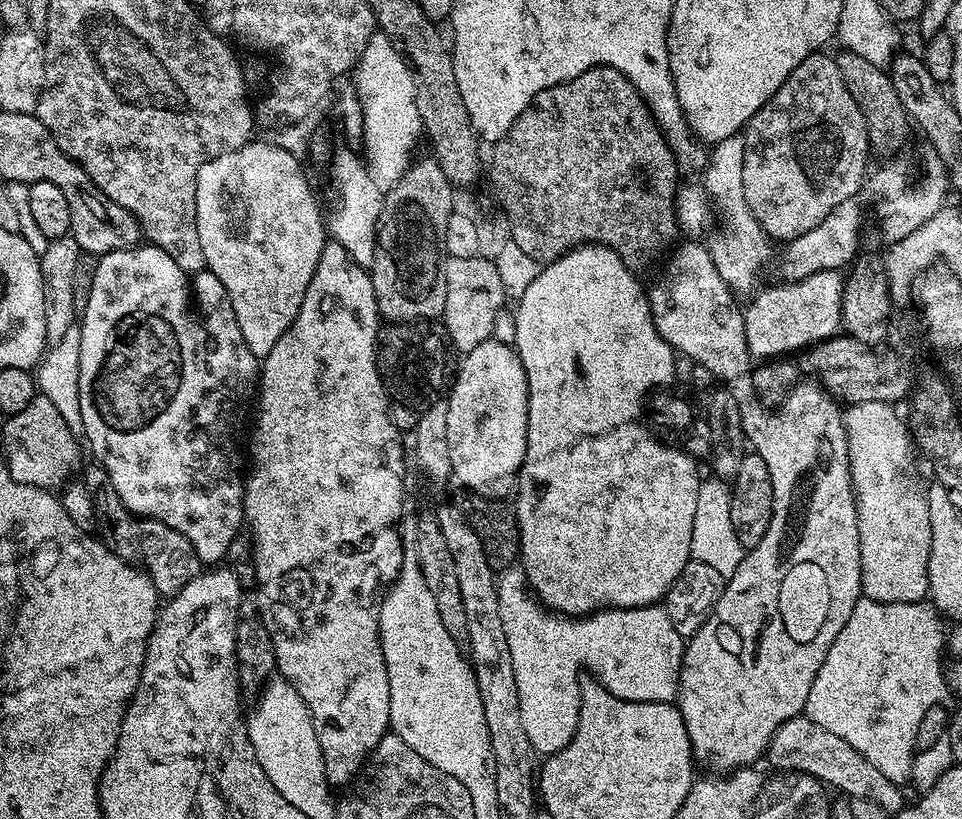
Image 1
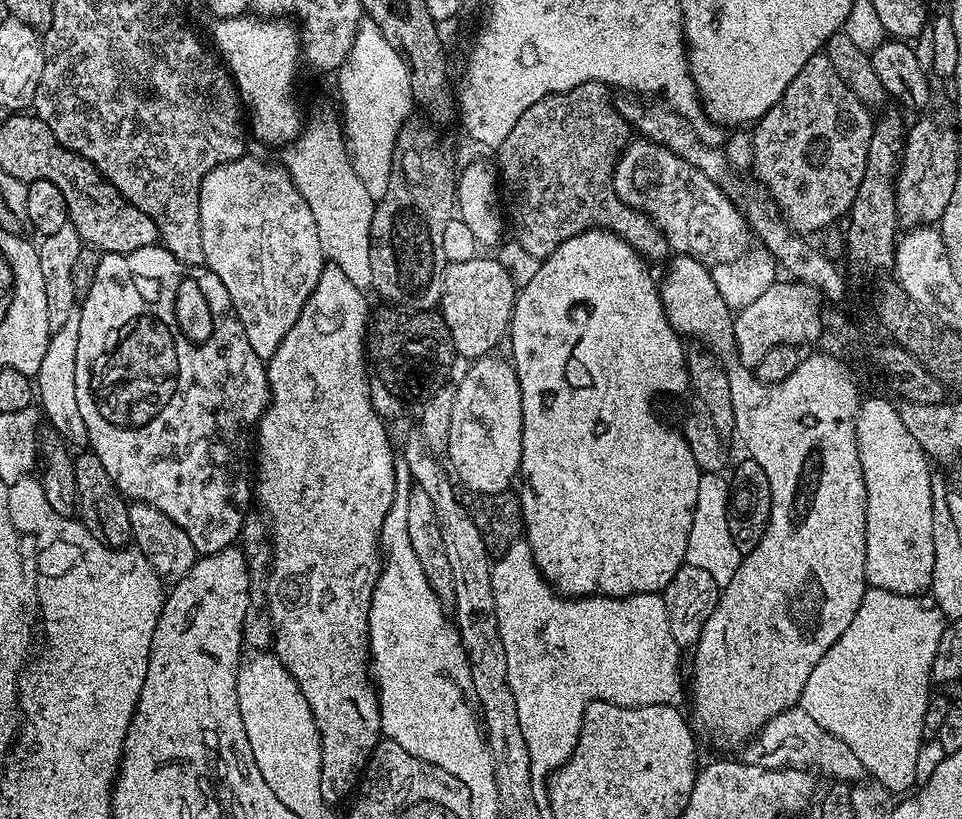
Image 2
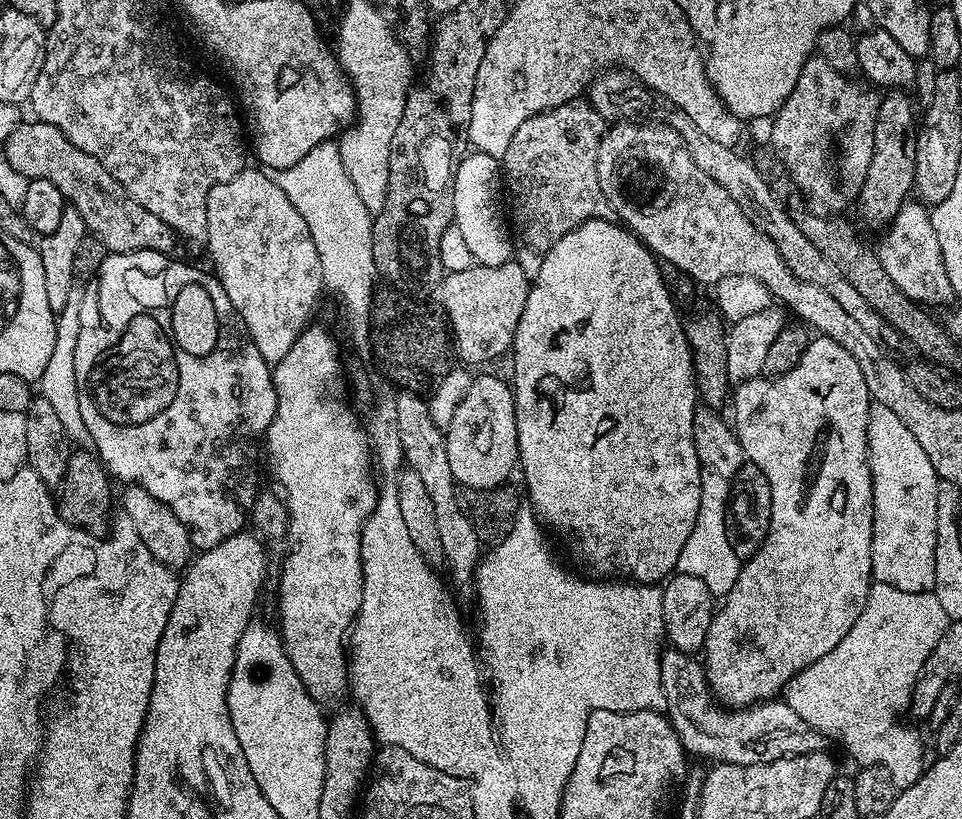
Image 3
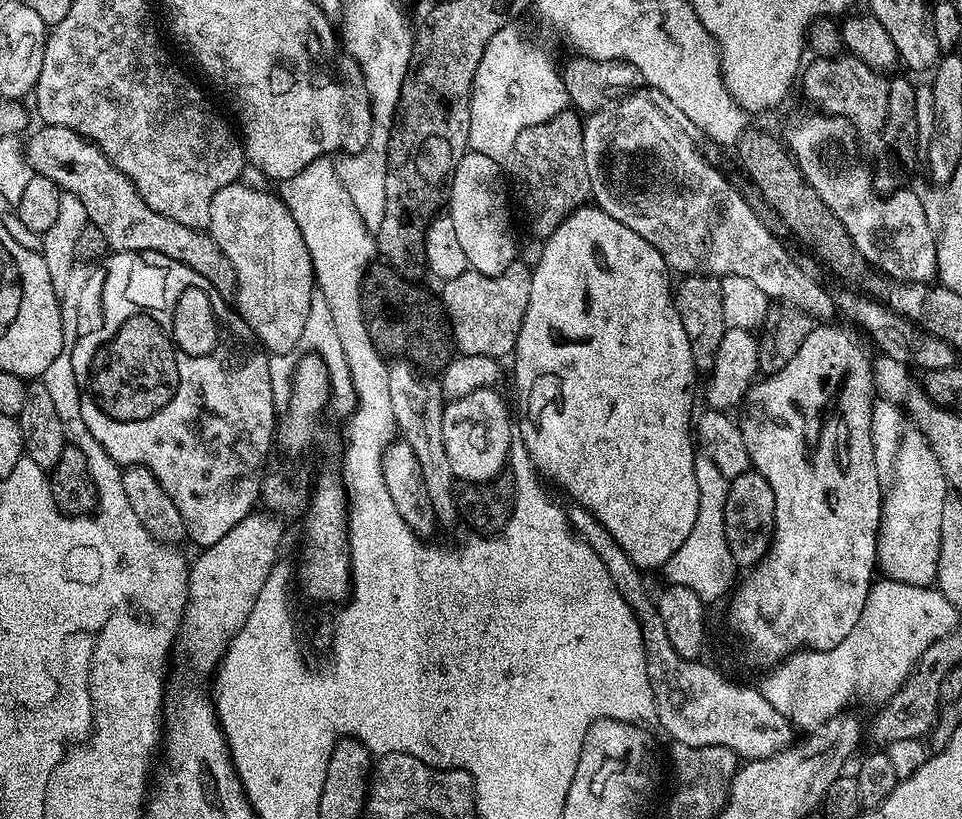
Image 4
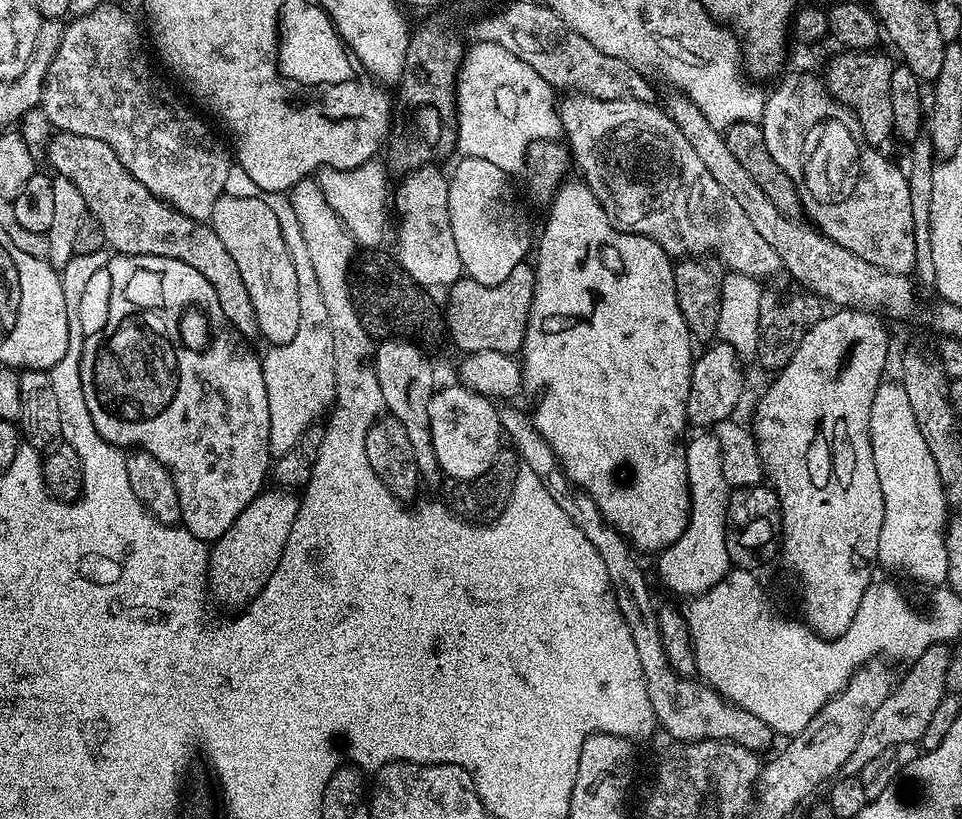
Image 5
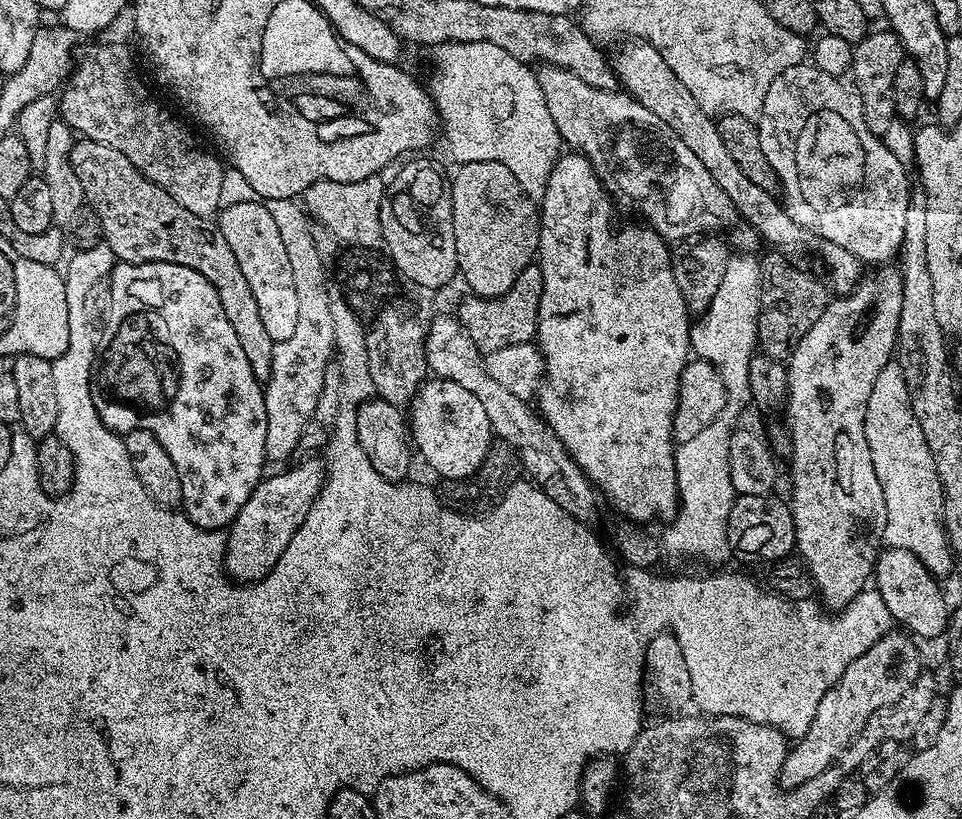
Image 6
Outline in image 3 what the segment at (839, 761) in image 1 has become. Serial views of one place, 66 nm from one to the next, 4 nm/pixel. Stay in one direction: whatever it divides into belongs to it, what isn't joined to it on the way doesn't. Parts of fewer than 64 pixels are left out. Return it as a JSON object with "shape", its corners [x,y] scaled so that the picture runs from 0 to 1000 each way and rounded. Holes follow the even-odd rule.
{"shape":[[[698,789],[691,790],[686,797],[686,832],[690,844],[690,864],[694,880],[701,886],[711,917],[720,924],[737,923],[740,930],[780,935],[792,930],[805,930],[809,926],[818,923],[851,918],[858,912],[857,895],[838,883],[814,853],[791,855],[789,860],[780,860],[777,864],[758,864],[749,860],[740,849],[740,841],[736,838],[736,825],[732,822],[732,812],[722,800],[707,796]]]}

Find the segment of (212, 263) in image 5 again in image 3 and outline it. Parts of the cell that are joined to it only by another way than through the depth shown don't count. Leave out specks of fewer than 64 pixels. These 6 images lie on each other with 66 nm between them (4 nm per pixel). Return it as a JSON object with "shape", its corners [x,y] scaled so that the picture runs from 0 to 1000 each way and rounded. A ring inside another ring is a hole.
{"shape":[[[34,145],[32,150],[22,149],[10,164],[10,168],[3,172],[2,176],[2,184],[6,188],[10,203],[15,203],[15,208],[19,208],[19,212],[28,215],[30,220],[56,222],[56,227],[60,227],[60,232],[64,232],[68,245],[74,253],[79,254],[81,261],[85,261],[88,280],[95,287],[102,289],[112,302],[113,309],[142,308],[143,305],[160,305],[172,310],[182,309],[183,297],[185,297],[183,283],[177,281],[177,276],[173,276],[173,271],[168,271],[168,266],[156,261],[156,256],[152,256],[149,252],[143,252],[143,247],[139,247],[139,242],[135,242],[135,237],[131,237],[131,232],[127,232],[127,227],[119,217],[119,212],[114,212],[114,208],[110,208],[110,203],[106,203],[106,198],[102,198],[102,193],[89,188],[89,183],[81,183],[81,178],[74,176],[69,168],[69,164],[64,164],[64,159],[60,159],[60,154],[52,154],[38,145]]]}

